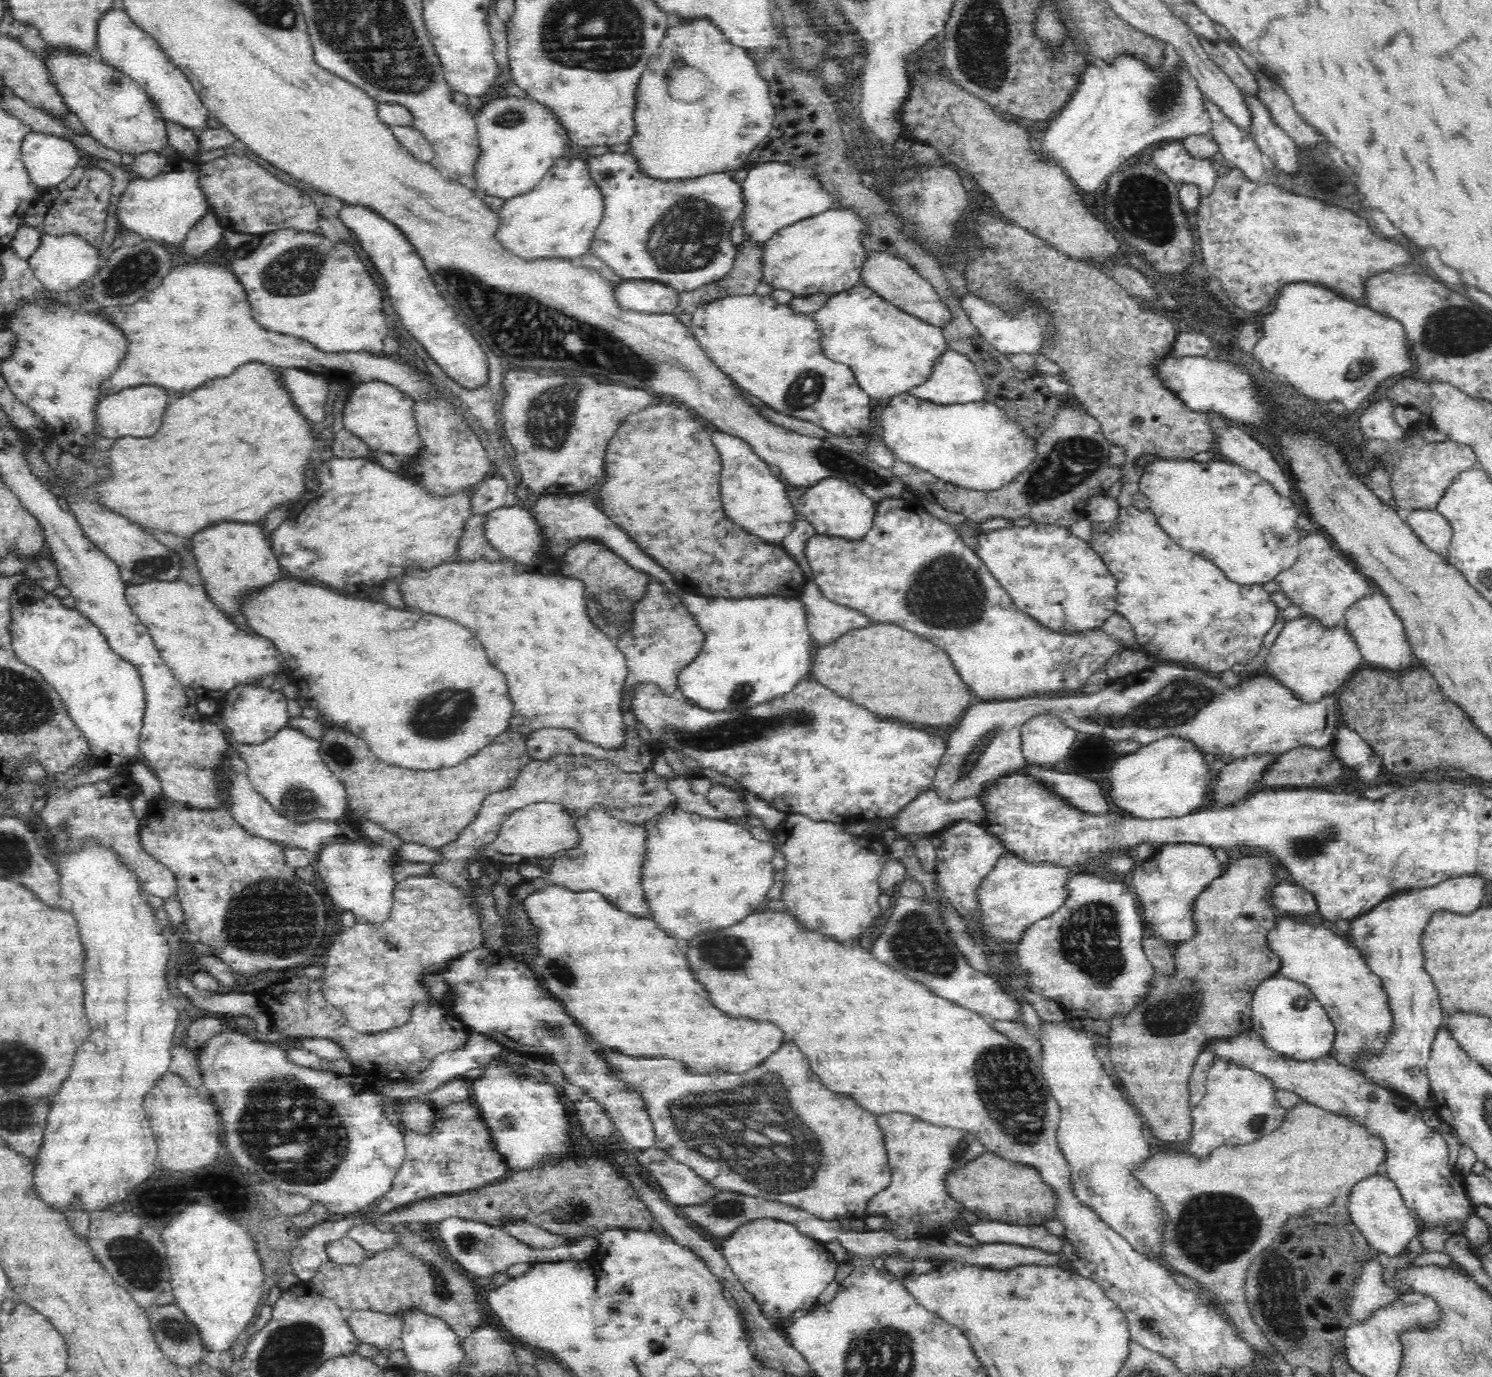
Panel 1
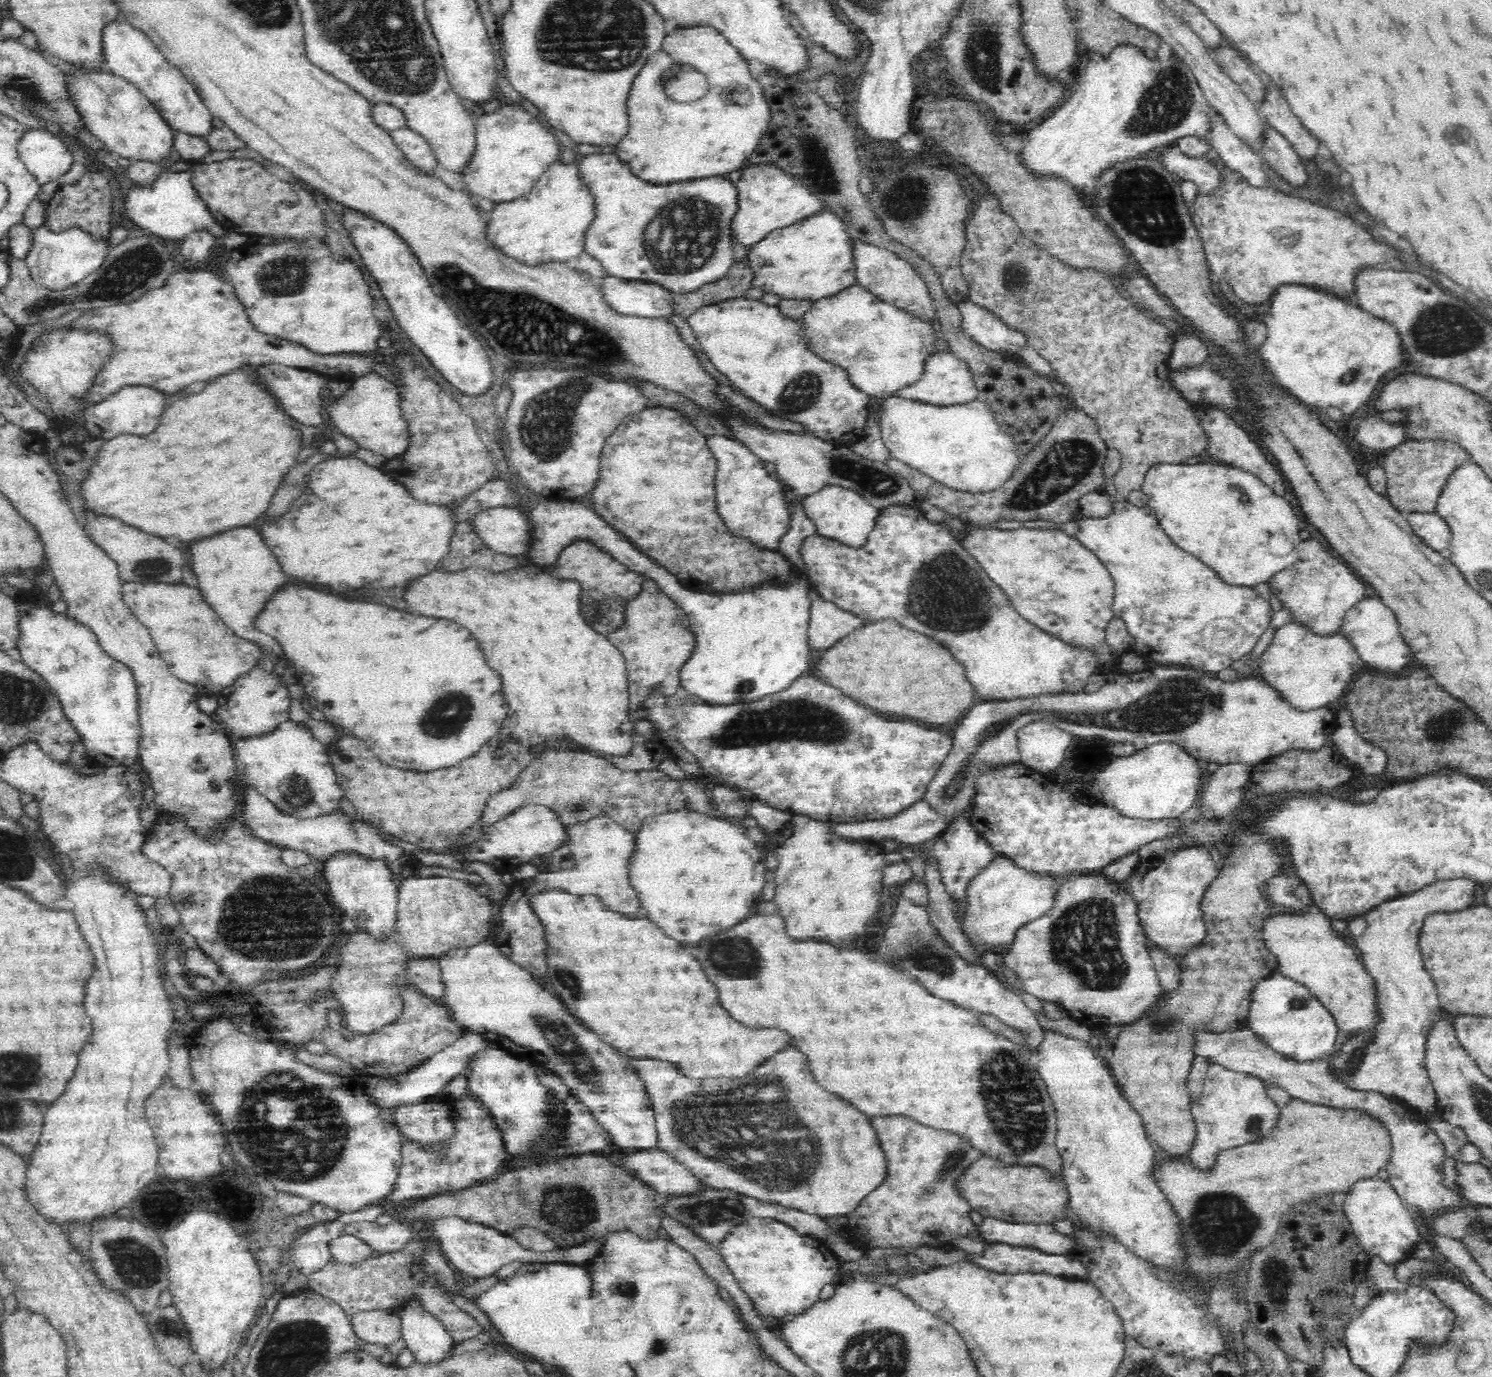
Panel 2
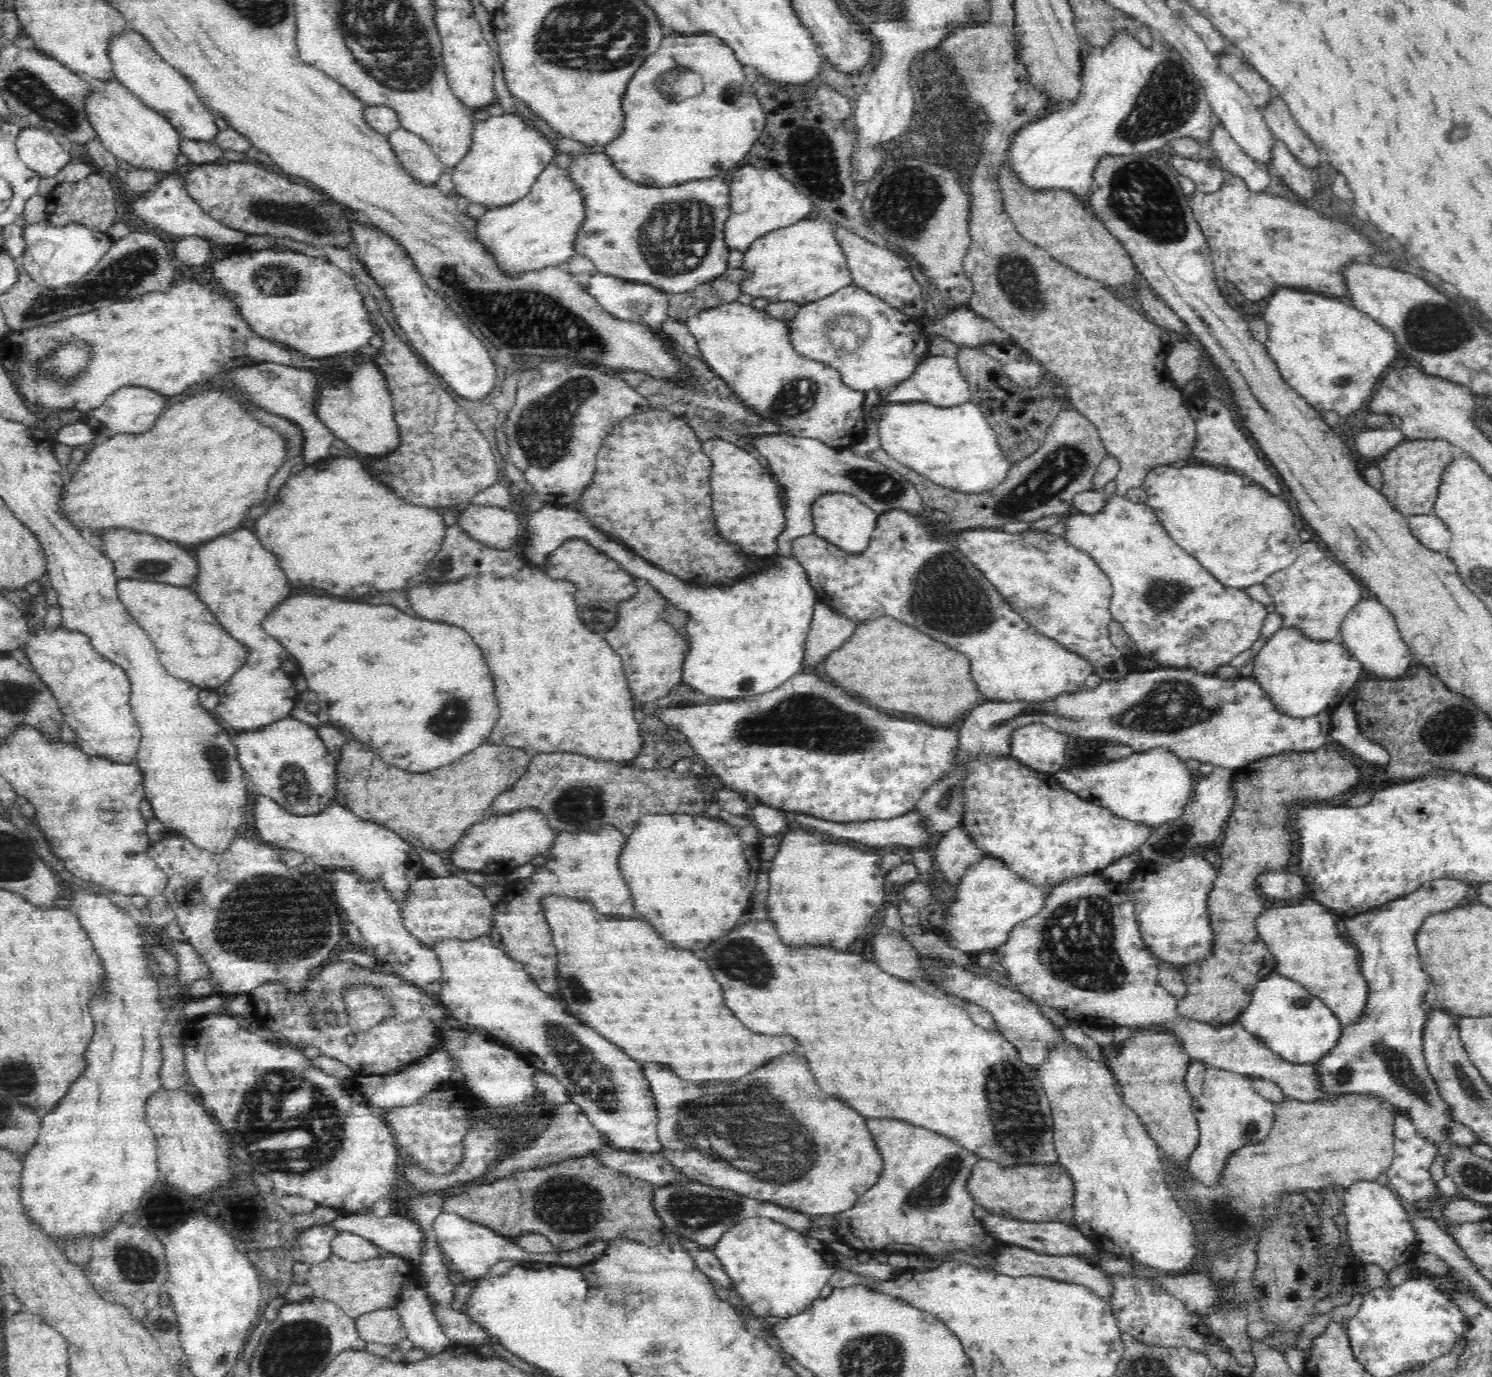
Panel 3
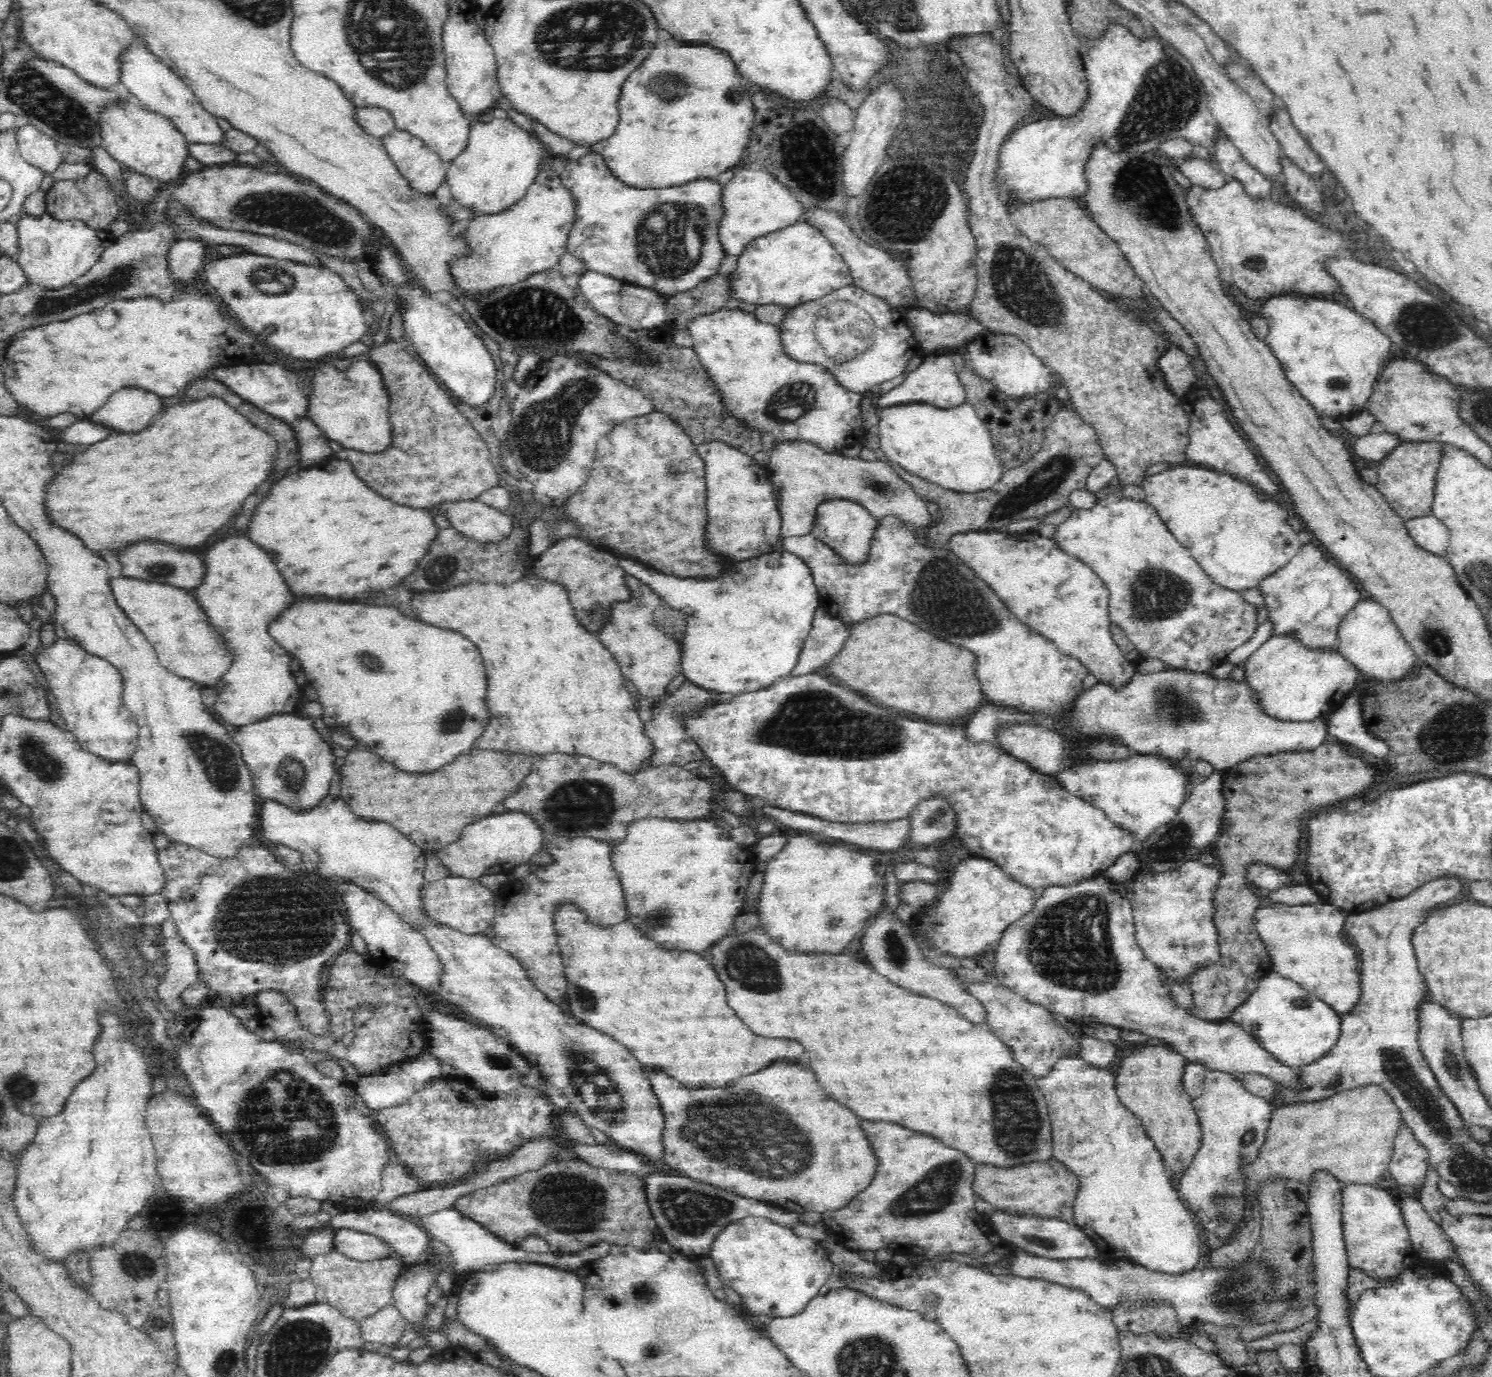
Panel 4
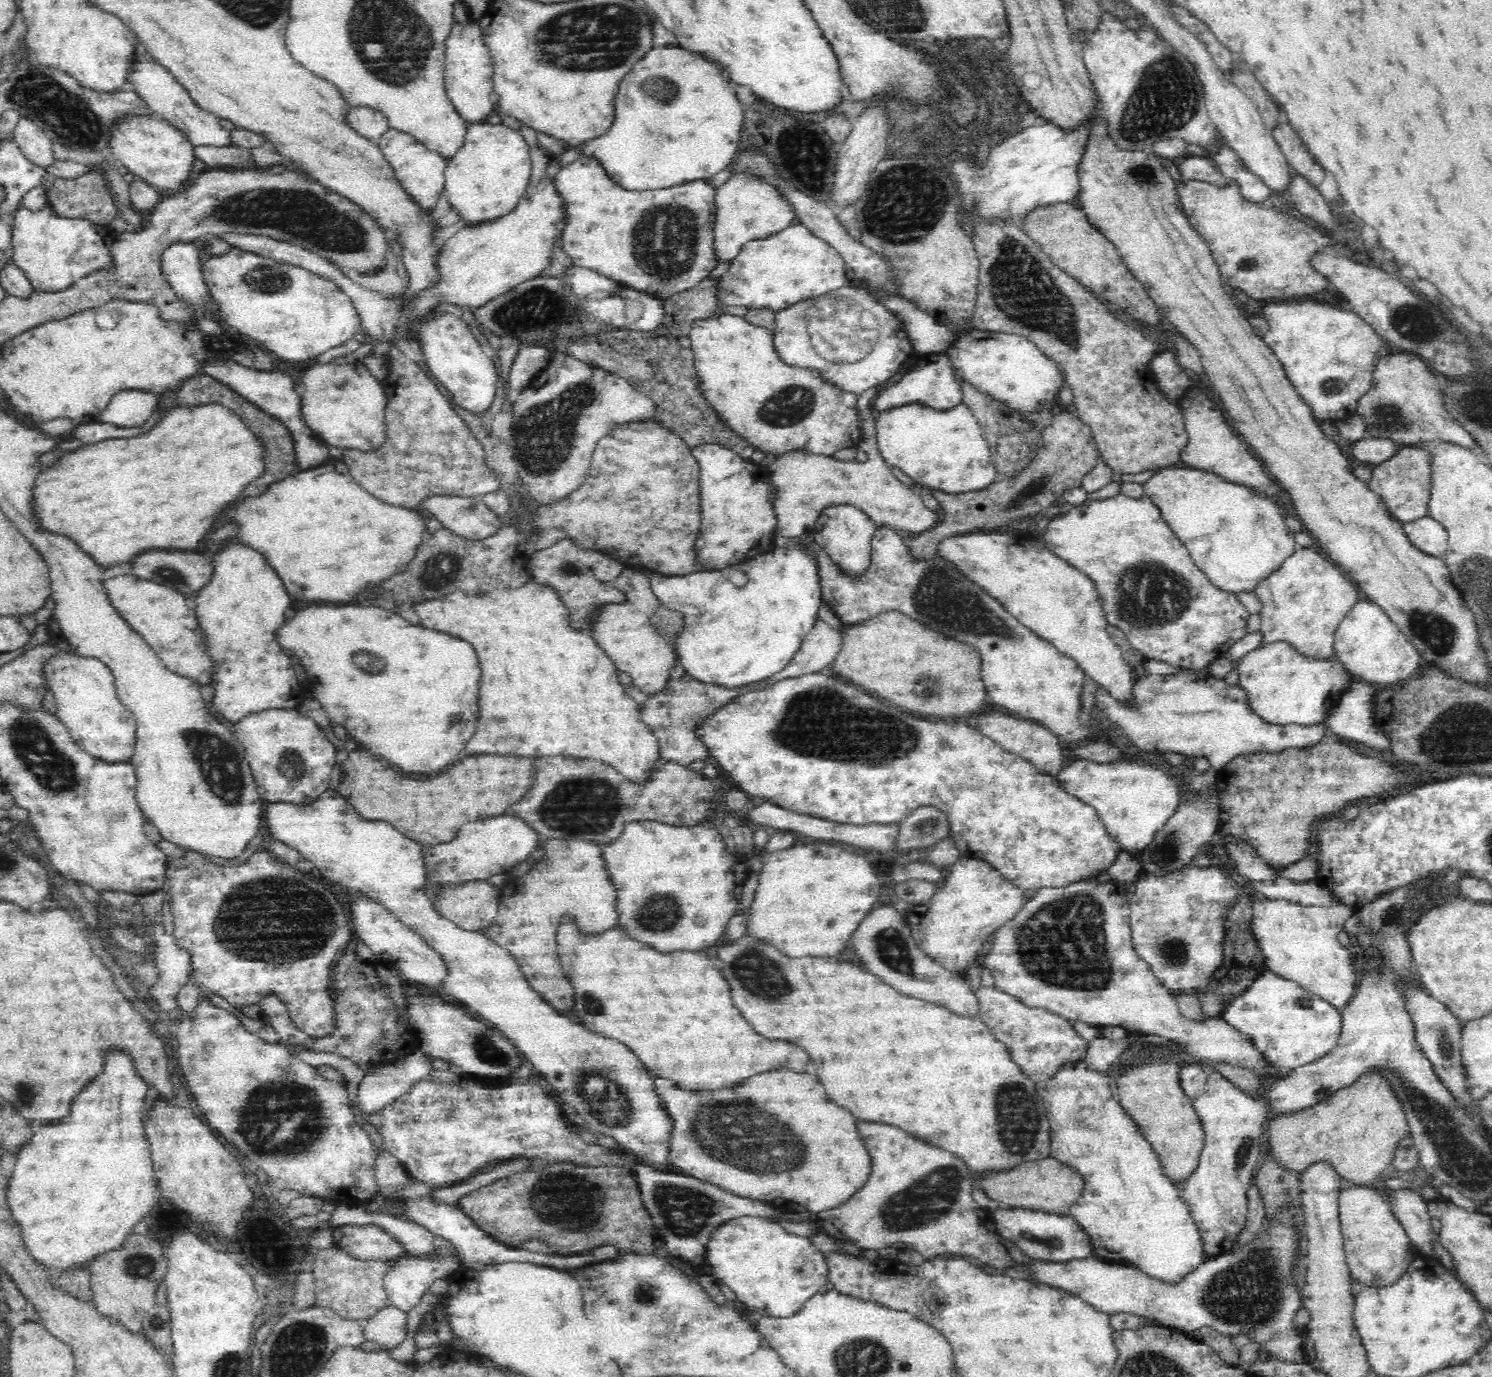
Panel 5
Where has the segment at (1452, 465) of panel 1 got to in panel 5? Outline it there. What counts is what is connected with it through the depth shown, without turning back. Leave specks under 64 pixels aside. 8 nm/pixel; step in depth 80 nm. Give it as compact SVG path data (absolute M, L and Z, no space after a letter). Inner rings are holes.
M1418 445L1399 446L1397 454L1390 461L1372 467L1370 480L1365 484L1380 497L1387 511L1403 525L1424 518L1428 516L1427 505L1431 492L1430 455L1420 451Z

